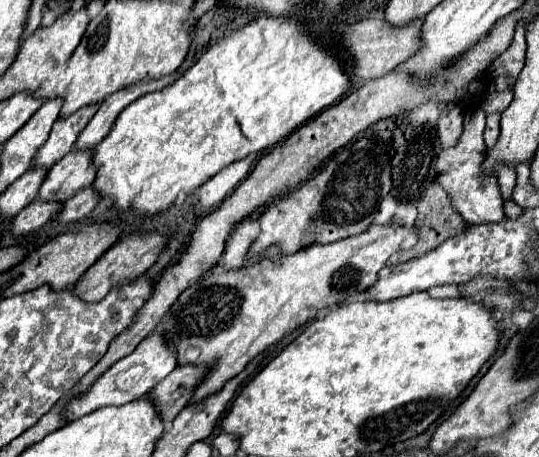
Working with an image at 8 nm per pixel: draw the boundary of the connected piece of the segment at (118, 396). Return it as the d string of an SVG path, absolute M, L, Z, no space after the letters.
M155 332L155 334L147 336L135 348L135 352L121 358L103 376L99 376L99 380L89 388L89 392L75 398L67 406L65 418L75 420L75 418L81 418L81 416L85 416L85 414L89 414L89 412L93 412L97 408L103 408L103 406L121 406L125 402L131 402L131 400L151 392L175 366L177 366L177 350L163 338L163 334Z

